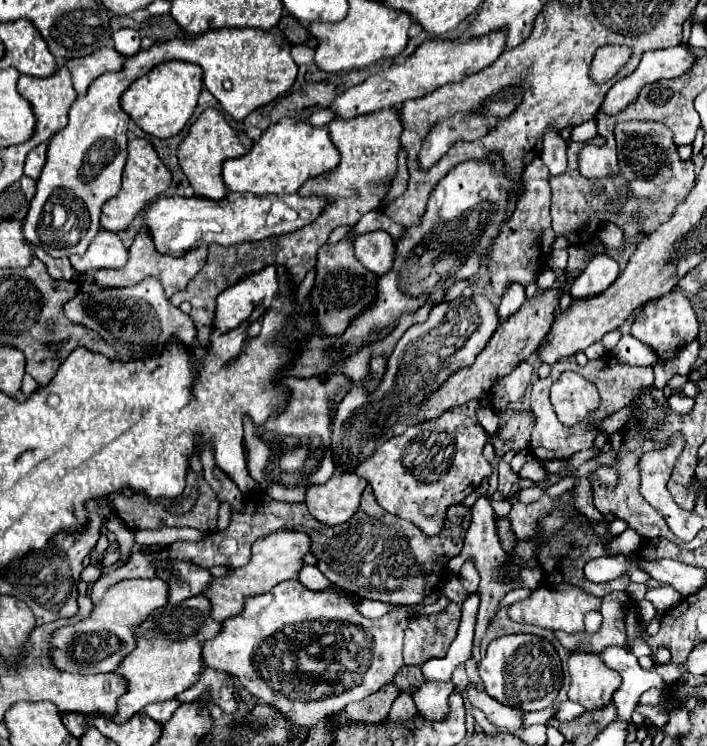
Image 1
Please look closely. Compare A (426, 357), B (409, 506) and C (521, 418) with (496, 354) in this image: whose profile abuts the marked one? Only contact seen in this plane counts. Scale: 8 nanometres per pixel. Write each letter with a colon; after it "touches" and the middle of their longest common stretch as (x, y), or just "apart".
A: touches (459, 369)
B: touches (438, 416)
C: apart

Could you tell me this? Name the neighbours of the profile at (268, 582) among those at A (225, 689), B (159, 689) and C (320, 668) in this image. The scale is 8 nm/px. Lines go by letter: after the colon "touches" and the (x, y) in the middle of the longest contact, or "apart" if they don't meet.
A: apart
B: touches (211, 609)
C: touches (258, 595)

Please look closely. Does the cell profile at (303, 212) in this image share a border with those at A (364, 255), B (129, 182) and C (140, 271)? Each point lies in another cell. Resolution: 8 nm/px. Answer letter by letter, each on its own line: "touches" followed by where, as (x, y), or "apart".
A: apart
B: touches (153, 201)
C: touches (169, 253)

